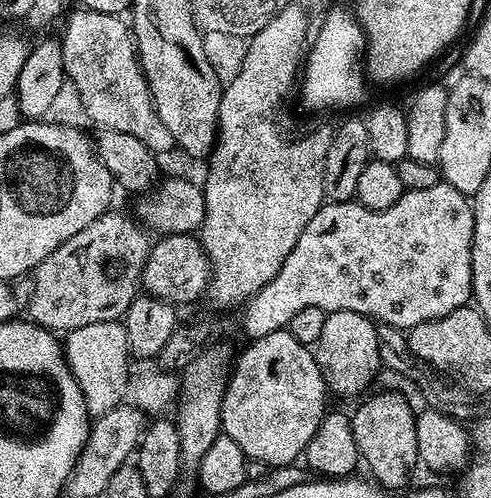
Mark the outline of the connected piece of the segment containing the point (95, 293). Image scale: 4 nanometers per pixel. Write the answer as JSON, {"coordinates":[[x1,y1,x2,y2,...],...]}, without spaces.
{"coordinates":[[114,208,108,209,80,233,73,234,69,241,53,250,33,270,33,296,27,302,28,317,43,328,63,334,96,322,119,320,139,294,144,264,152,243,148,231,130,213,127,215]]}

